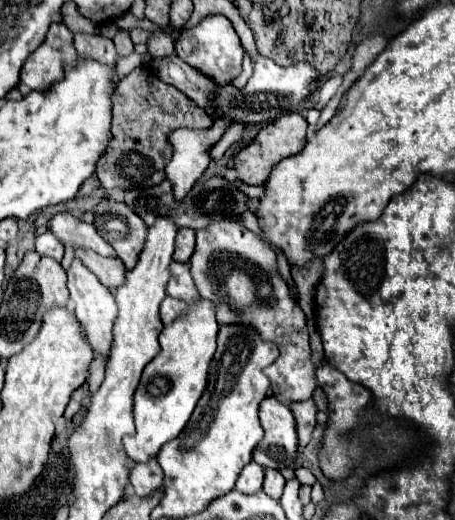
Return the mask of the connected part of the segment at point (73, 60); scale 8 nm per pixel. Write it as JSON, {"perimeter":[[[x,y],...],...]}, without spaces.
{"perimeter":[[[53,23],[45,41],[27,57],[21,69],[19,91],[47,91],[55,81],[61,81],[63,67],[77,65],[77,51],[73,47],[73,33],[65,25]]]}

